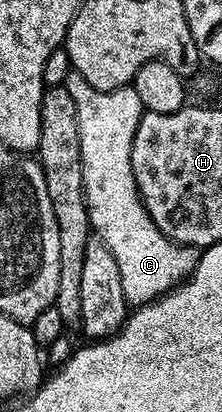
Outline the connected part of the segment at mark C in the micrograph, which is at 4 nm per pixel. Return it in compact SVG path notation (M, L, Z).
M75 70L69 73L67 86L71 98L75 101L79 121L83 185L89 225L95 232L96 238L102 239L111 249L111 255L119 265L119 281L123 281L123 297L134 308L139 308L185 282L197 267L199 251L198 248L184 247L183 244L168 239L155 225L155 221L151 221L145 202L137 191L137 182L131 169L131 145L135 137L135 129L139 129L139 121L143 114L139 93L135 93L131 85L114 91L100 91L87 85L87 79Z

